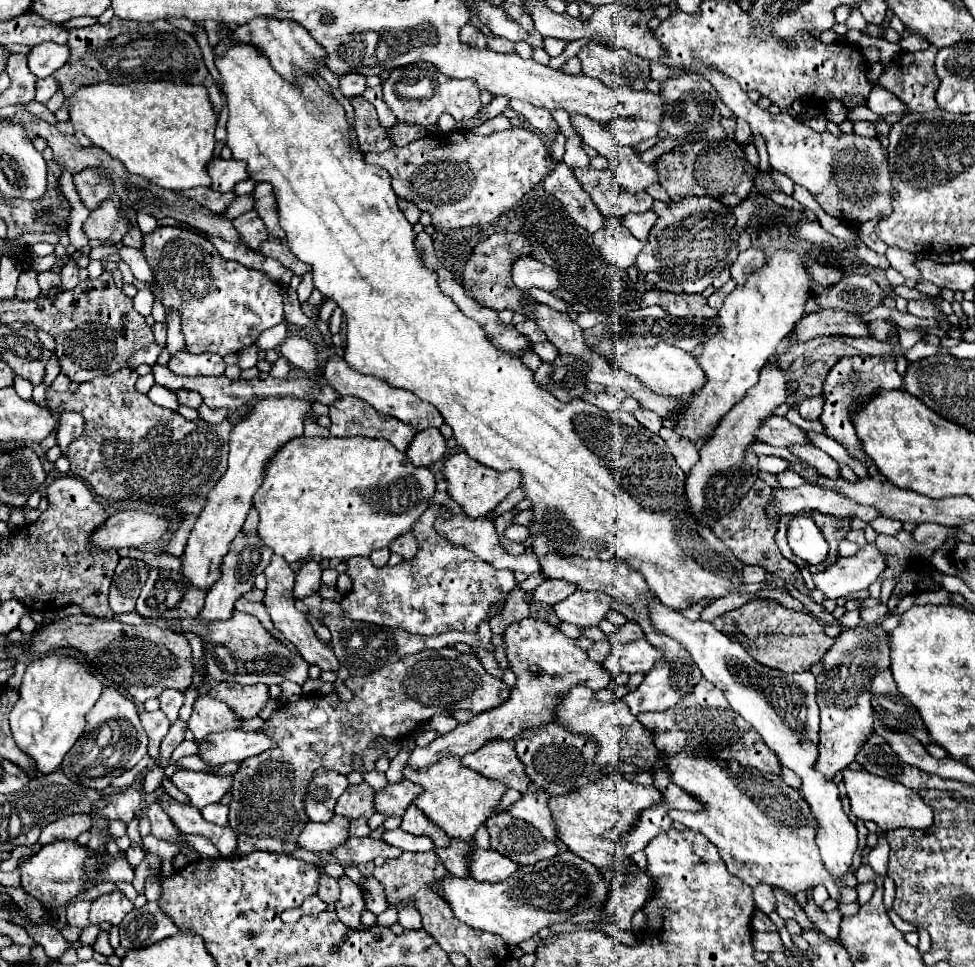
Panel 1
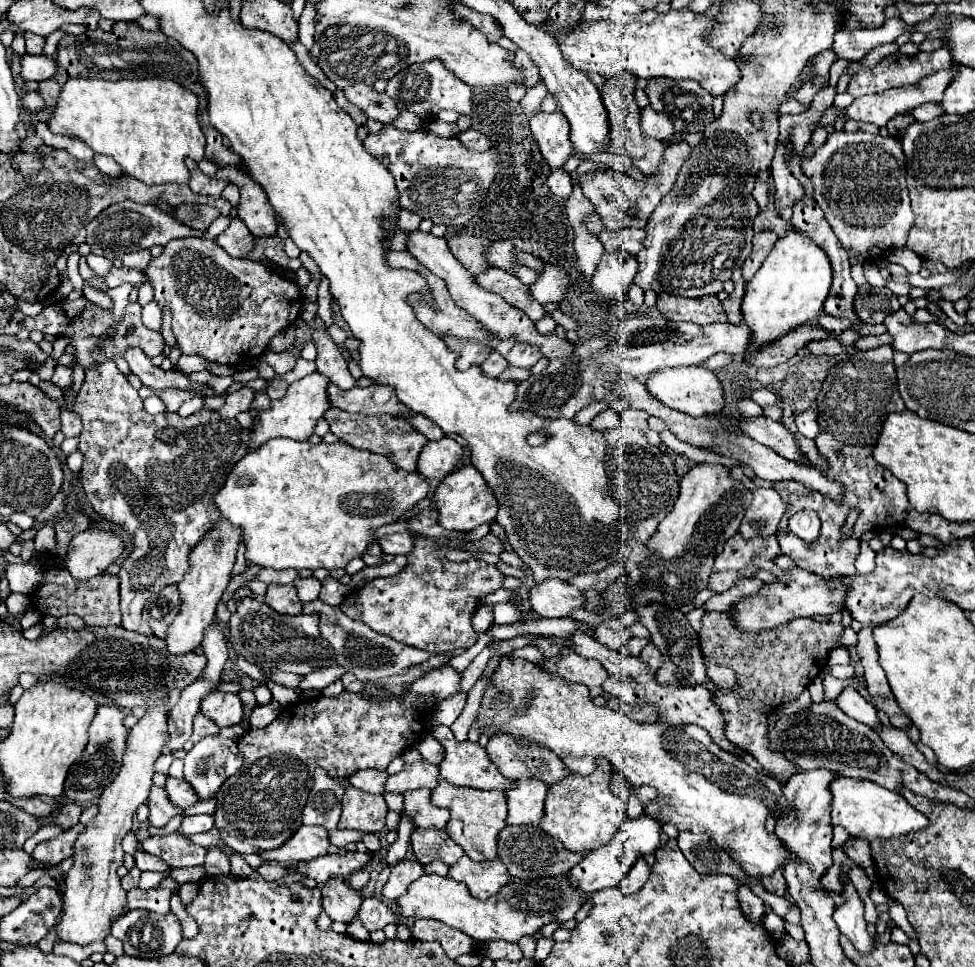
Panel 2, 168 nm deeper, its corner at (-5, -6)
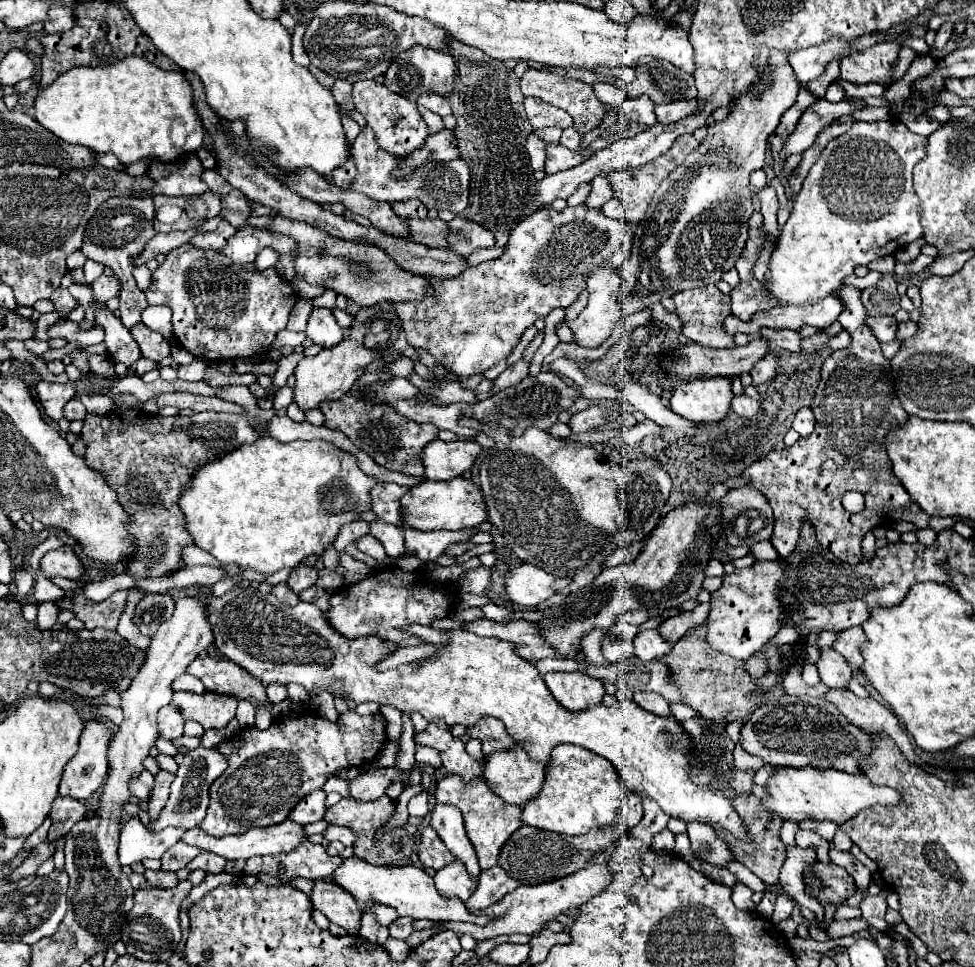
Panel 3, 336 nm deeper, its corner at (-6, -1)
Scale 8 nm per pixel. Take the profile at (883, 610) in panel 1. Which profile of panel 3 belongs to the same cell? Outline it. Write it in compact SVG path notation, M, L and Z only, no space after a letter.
M850 627L846 631L842 631L838 635L838 639L834 641L834 649L846 657L846 661L854 667L860 667L864 663L862 657L862 647L866 645L866 635L862 627Z

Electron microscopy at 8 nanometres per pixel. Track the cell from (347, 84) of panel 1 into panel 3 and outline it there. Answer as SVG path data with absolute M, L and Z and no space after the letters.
M356 81L352 89L352 97L356 109L366 117L368 125L378 135L378 143L382 143L382 147L386 147L388 151L394 151L394 155L406 157L426 141L428 137L426 123L422 121L416 103L410 103L406 97L388 91L384 85L376 81Z

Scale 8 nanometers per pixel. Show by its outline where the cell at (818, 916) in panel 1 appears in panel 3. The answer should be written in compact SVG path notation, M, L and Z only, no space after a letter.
M688 823L688 839L692 853L698 861L706 861L714 867L726 867L728 863L736 861L730 843L724 841L714 827L706 827L700 823Z

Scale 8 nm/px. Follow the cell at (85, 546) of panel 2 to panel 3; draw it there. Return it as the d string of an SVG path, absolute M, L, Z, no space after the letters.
M64 545L56 551L48 551L40 561L40 569L46 577L58 575L66 579L80 579L84 575L82 561L70 545Z

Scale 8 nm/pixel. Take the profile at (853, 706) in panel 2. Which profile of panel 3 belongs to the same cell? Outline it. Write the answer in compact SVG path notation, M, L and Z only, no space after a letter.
M822 649L822 655L820 655L816 667L820 673L820 681L830 685L832 689L848 691L848 683L852 679L852 669L848 667L848 663L842 655L838 655L834 649Z

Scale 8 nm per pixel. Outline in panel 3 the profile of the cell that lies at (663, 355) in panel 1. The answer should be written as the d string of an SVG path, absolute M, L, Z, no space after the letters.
M726 377L688 379L672 389L670 409L690 421L718 423L726 417L732 397Z

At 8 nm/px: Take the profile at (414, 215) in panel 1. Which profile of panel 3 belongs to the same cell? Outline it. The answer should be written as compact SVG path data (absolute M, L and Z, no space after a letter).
M410 199L408 203L392 203L392 209L402 219L424 219L426 217L426 209L422 207L422 203L418 203L418 199Z

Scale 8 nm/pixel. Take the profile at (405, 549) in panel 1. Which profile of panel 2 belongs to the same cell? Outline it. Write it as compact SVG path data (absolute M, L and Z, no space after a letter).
M409 532L401 534L389 534L379 538L379 546L385 554L397 556L397 554L409 554L413 550L413 536Z

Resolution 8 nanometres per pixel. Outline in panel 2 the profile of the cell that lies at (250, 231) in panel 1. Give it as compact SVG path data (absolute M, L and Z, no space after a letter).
M233 218L227 230L215 238L215 244L219 244L229 256L245 258L249 250L253 250L253 236L247 232L245 224L239 218Z

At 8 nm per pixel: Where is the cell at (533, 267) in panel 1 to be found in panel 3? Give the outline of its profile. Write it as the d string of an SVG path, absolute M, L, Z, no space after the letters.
M454 217L450 223L450 243L454 243L454 253L470 255L478 249L492 249L496 245L496 237L492 231L466 221L462 217Z

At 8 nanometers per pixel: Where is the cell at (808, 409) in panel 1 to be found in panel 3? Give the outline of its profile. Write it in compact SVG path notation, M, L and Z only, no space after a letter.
M804 407L804 409L798 411L798 415L796 415L794 423L792 423L792 429L796 429L800 433L800 437L808 437L808 435L812 435L814 425L816 425L816 421L814 421L812 409Z

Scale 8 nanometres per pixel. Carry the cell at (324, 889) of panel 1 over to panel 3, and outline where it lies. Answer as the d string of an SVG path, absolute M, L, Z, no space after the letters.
M316 881L310 893L314 909L322 911L330 923L344 927L350 935L358 935L360 929L360 907L356 899L334 881Z

